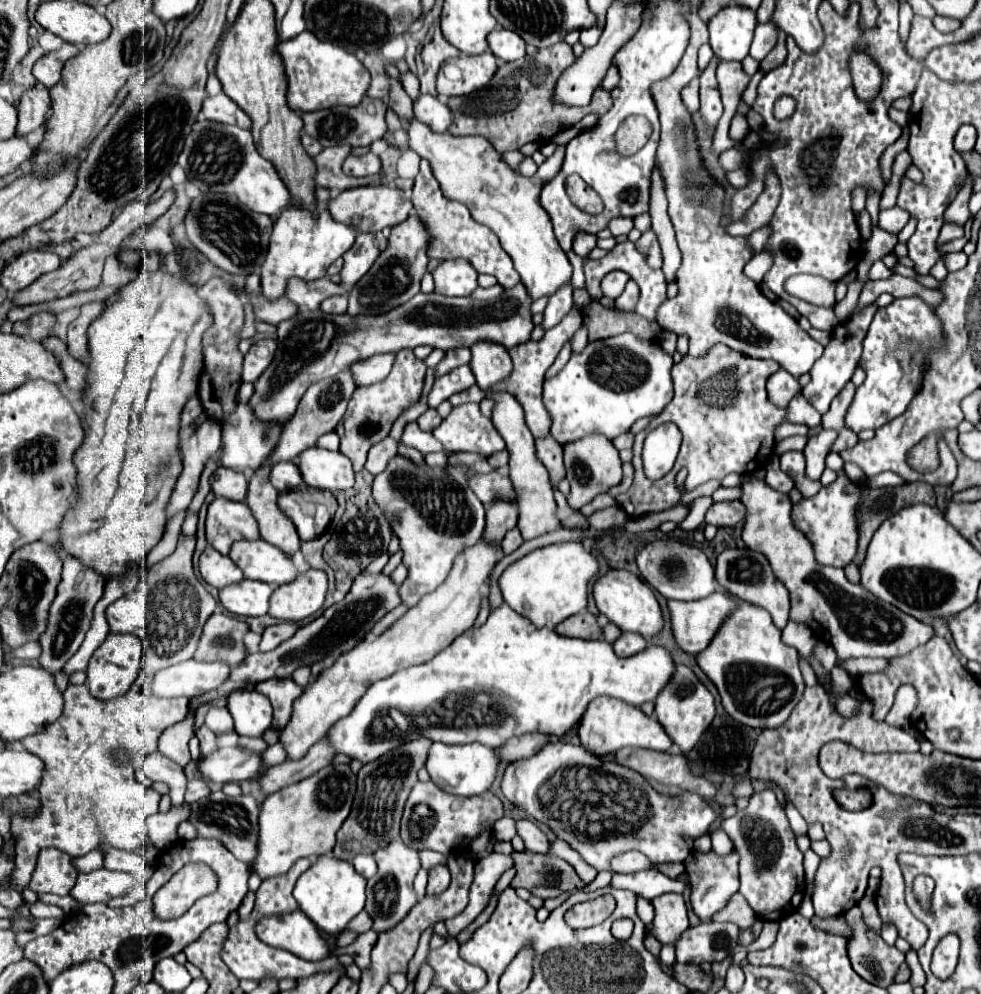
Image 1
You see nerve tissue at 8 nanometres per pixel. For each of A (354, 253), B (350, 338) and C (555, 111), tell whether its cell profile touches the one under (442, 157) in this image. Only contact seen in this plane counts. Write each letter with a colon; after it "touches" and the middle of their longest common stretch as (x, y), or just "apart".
A: apart
B: touches (526, 290)
C: touches (478, 135)

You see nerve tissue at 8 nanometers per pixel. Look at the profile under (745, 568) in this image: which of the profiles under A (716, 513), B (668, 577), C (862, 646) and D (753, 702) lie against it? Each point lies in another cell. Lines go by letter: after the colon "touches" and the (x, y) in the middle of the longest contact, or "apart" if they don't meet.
A: apart
B: touches (715, 577)
C: touches (774, 575)
D: touches (760, 607)

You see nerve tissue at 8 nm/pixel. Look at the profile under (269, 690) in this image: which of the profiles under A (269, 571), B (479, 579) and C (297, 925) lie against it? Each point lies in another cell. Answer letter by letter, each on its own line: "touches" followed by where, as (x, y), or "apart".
A: apart
B: touches (291, 708)
C: apart

